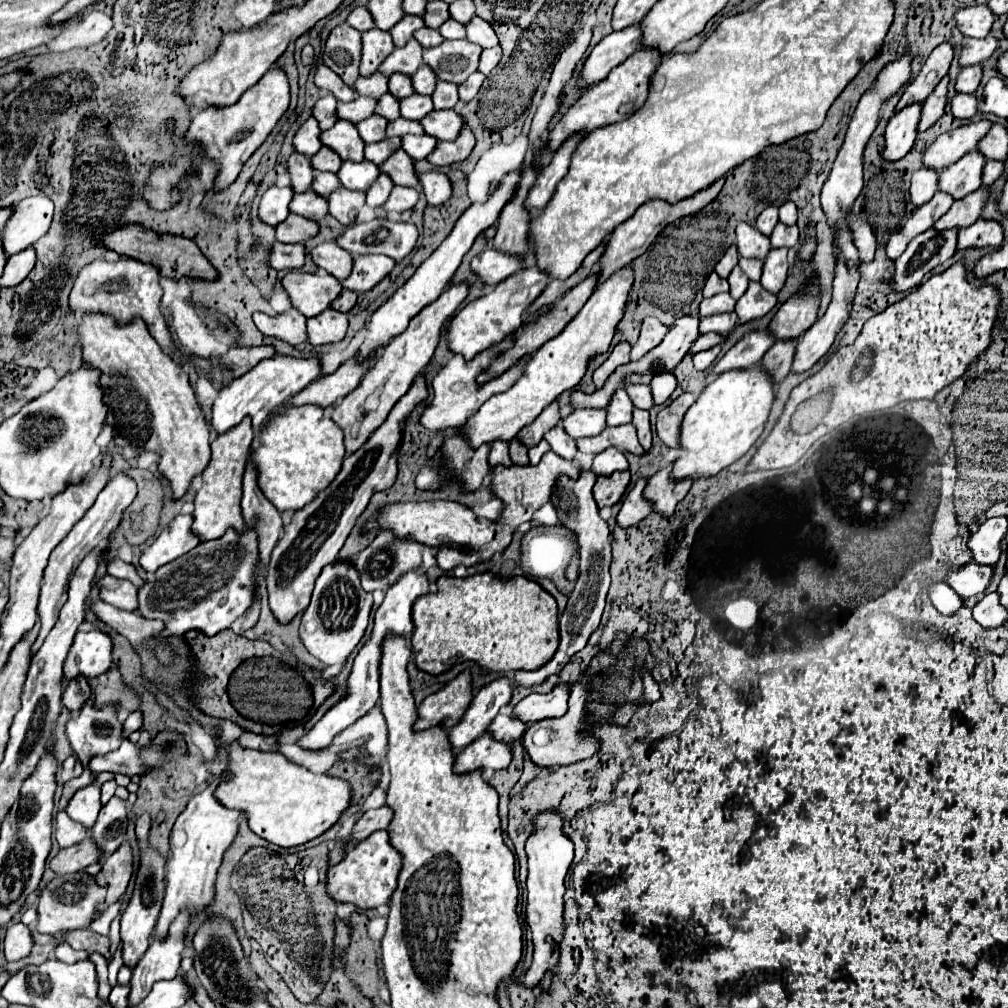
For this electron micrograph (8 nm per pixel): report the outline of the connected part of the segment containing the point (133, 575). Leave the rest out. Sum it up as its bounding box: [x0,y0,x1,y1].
[108,560,144,588]

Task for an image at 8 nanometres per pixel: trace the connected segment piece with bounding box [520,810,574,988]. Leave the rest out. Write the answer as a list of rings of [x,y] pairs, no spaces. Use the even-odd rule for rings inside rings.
[[[544,810],[538,812],[532,820],[532,834],[526,840],[526,854],[528,854],[528,906],[526,906],[526,924],[532,932],[532,942],[534,942],[534,960],[526,976],[520,980],[524,986],[534,988],[544,972],[552,966],[552,944],[546,940],[552,936],[556,942],[562,940],[564,934],[564,920],[562,920],[562,910],[564,910],[564,876],[572,864],[574,858],[574,844],[572,840],[564,834],[564,818],[562,812],[558,810]]]

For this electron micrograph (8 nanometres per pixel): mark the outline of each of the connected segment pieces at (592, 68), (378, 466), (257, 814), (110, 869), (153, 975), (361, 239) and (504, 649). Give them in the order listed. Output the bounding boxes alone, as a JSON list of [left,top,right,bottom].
[[582,24,642,86],[266,372,428,622],[208,742,350,848],[96,840,134,916],[130,912,190,1006],[336,218,418,262],[412,574,558,674]]

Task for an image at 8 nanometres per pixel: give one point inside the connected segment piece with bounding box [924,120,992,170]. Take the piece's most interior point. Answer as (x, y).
(948, 147)

